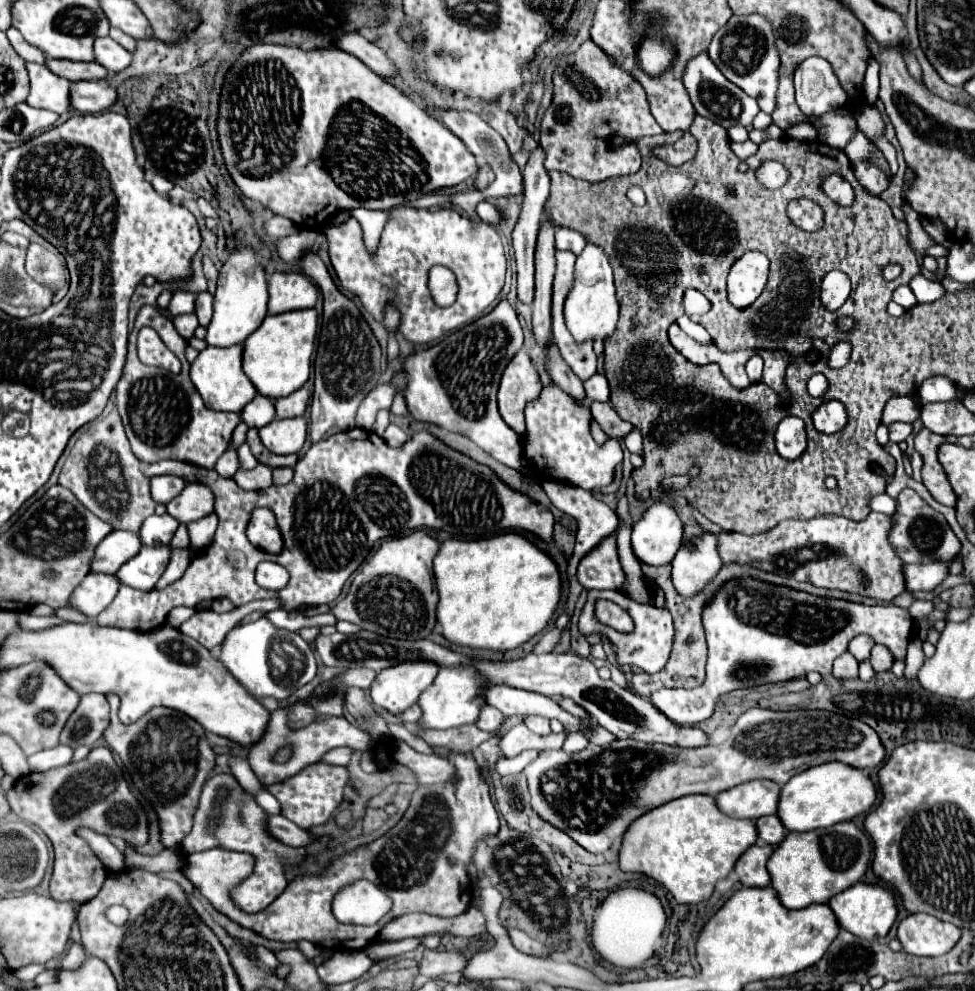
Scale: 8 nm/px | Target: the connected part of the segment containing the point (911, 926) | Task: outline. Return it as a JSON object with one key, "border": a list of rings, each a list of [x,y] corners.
{"border":[[[911,914],[897,928],[903,950],[913,956],[943,956],[957,944],[959,936],[957,926],[931,914]]]}

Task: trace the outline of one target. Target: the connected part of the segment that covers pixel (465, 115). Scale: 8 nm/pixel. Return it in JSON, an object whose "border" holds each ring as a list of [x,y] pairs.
{"border":[[[437,112],[437,118],[441,118],[441,122],[445,122],[445,126],[463,140],[463,144],[475,154],[477,162],[479,164],[489,164],[495,172],[495,182],[493,182],[484,191],[473,191],[466,194],[454,194],[452,196],[446,196],[444,194],[427,194],[415,202],[407,202],[403,206],[407,208],[430,208],[432,206],[450,202],[452,205],[463,207],[463,209],[470,215],[471,220],[477,224],[481,221],[476,213],[476,206],[480,202],[481,196],[483,201],[491,196],[513,196],[513,194],[523,194],[523,172],[519,170],[517,162],[511,160],[511,152],[505,144],[505,140],[487,124],[483,122],[477,114],[471,114],[471,112]]]}

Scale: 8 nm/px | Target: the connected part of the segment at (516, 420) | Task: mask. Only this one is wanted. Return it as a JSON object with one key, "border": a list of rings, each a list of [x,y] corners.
{"border":[[[523,350],[515,354],[499,384],[499,412],[517,434],[525,434],[523,408],[529,400],[537,398],[541,386],[539,372],[535,370],[529,354]]]}

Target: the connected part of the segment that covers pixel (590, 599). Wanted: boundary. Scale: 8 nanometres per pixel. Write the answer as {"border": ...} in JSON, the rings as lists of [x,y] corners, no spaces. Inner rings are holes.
{"border":[[[591,590],[589,596],[587,596],[587,602],[583,606],[583,612],[579,616],[579,632],[583,636],[589,636],[589,634],[599,634],[599,636],[605,636],[609,638],[609,642],[615,646],[615,656],[617,656],[617,662],[619,664],[629,664],[629,666],[637,666],[649,674],[653,672],[659,672],[667,658],[669,658],[669,652],[671,652],[671,638],[673,638],[673,620],[671,620],[671,614],[653,606],[653,604],[641,604],[641,602],[635,602],[631,600],[625,592],[619,592],[619,590]],[[597,598],[605,598],[605,600],[613,600],[615,604],[619,604],[635,622],[635,630],[631,634],[617,632],[613,628],[607,628],[607,626],[601,626],[595,622],[593,618],[593,604]]]}

